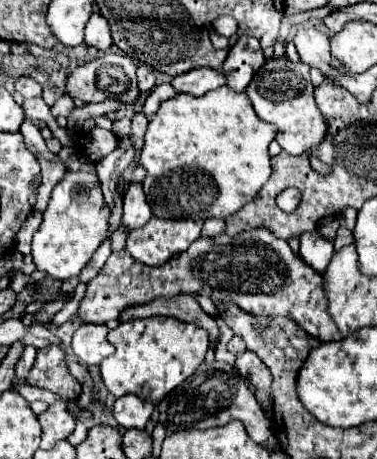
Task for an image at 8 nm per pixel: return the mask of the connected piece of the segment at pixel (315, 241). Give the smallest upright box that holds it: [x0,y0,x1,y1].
[300,230,334,274]

